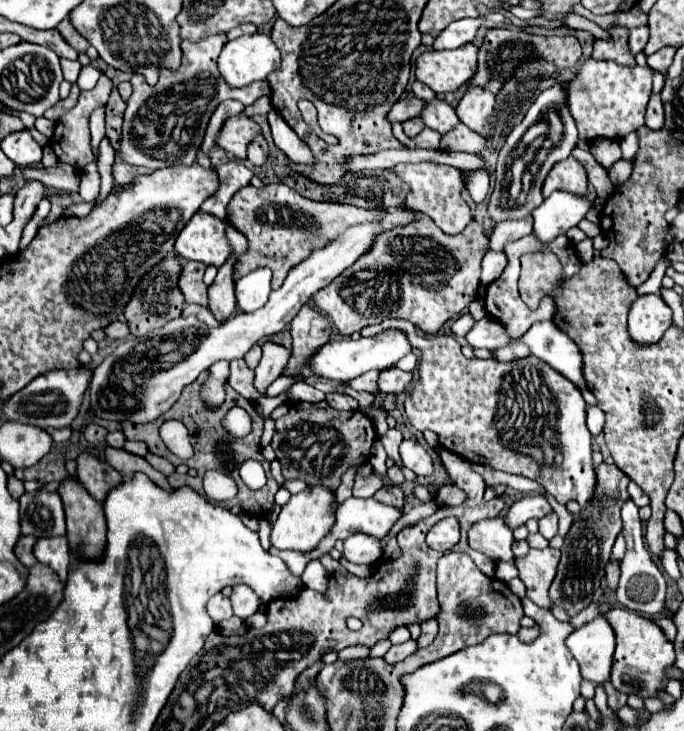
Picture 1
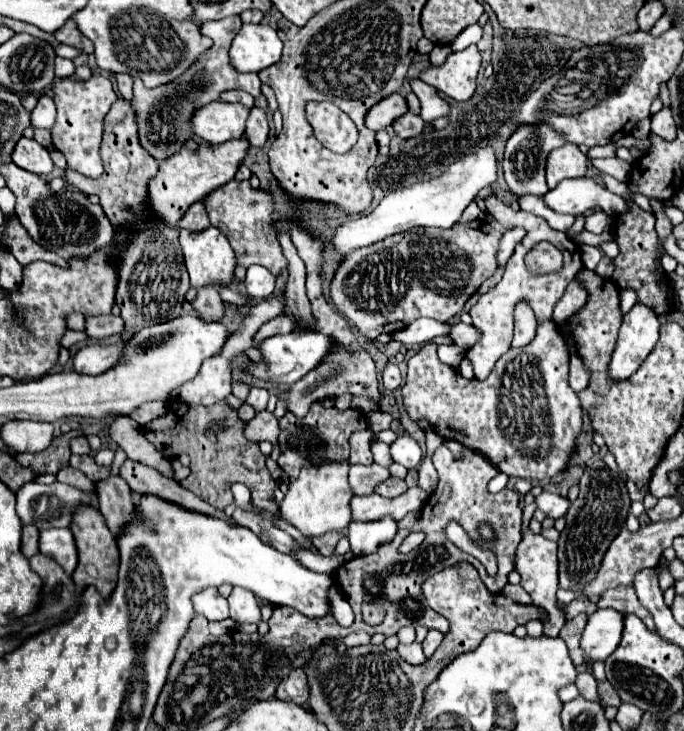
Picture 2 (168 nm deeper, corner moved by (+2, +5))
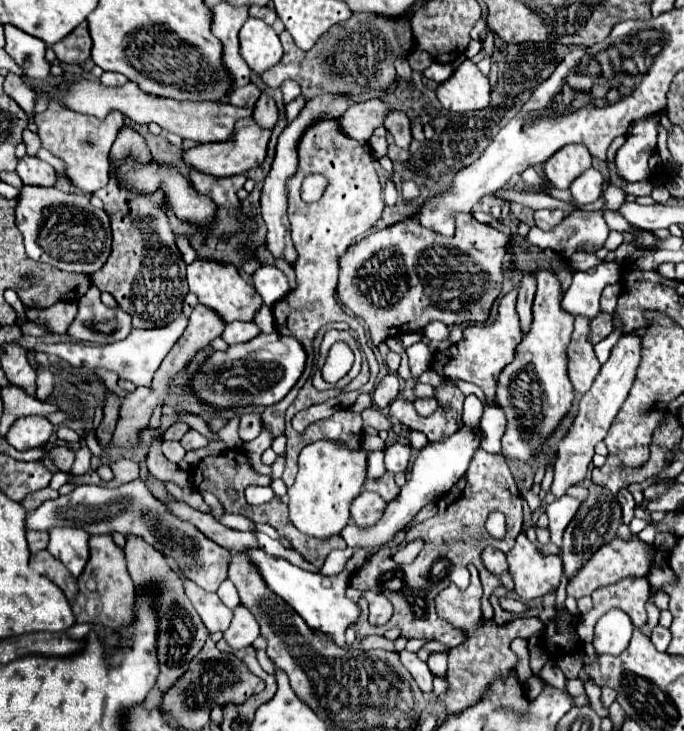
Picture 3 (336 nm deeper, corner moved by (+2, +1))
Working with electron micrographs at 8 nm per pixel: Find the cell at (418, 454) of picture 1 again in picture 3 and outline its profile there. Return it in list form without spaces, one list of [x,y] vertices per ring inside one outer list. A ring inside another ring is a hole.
[[[400,443],[386,447],[386,451],[384,451],[386,453],[386,457],[384,457],[386,469],[392,471],[392,473],[406,471],[406,467],[410,463],[410,451],[412,451],[410,445],[400,445]]]

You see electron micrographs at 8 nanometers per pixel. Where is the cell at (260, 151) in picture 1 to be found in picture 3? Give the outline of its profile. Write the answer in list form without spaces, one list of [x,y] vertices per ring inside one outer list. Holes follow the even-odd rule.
[[[262,93],[260,99],[254,105],[254,115],[252,117],[260,127],[272,129],[276,125],[276,121],[278,121],[278,105],[274,103],[274,99],[270,95]]]

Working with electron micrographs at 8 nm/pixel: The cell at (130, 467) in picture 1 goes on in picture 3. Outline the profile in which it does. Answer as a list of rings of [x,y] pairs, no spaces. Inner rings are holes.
[[[170,501],[166,505],[170,507],[170,511],[174,511],[174,515],[194,523],[208,539],[212,539],[214,543],[222,545],[224,549],[230,549],[230,551],[258,549],[258,541],[256,541],[254,533],[244,533],[244,531],[228,529],[228,527],[220,525],[210,513],[200,513],[200,511],[192,509],[190,505],[182,503],[182,501]]]

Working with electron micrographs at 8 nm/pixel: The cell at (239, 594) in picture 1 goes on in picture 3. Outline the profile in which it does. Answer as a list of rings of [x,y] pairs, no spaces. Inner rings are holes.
[[[238,605],[234,609],[234,619],[232,619],[228,631],[224,633],[224,639],[234,651],[238,651],[238,649],[252,645],[256,641],[258,633],[260,633],[260,627],[258,627],[254,615],[250,615],[246,611],[246,607]]]

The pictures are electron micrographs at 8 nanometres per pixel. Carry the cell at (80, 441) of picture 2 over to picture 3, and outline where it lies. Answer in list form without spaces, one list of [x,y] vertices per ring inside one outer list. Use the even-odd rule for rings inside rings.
[[[58,445],[50,449],[48,457],[58,467],[58,471],[64,471],[64,473],[68,473],[70,467],[72,467],[72,463],[74,463],[74,451],[70,451],[66,447],[58,447]]]

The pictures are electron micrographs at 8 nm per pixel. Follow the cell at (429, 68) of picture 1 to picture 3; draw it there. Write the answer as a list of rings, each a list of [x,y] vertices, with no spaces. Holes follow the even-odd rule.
[[[464,61],[450,79],[438,85],[436,95],[446,111],[480,111],[490,107],[490,81],[472,61]]]

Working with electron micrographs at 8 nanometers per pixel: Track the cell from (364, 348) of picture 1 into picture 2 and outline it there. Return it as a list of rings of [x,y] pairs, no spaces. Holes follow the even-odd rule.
[[[292,331],[292,333],[286,333],[286,335],[274,335],[274,337],[268,337],[266,341],[262,341],[262,345],[260,345],[264,361],[250,365],[248,371],[254,373],[256,377],[264,379],[264,381],[292,385],[298,379],[302,379],[306,373],[316,369],[334,349],[336,349],[336,341],[330,335],[324,335],[324,333],[298,335],[298,333]]]

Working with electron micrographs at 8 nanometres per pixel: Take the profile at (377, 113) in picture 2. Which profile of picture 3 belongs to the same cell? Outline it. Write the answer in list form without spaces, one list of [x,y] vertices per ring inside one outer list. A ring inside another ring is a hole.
[[[370,99],[366,103],[356,103],[338,119],[338,127],[344,135],[356,141],[368,141],[372,131],[384,123],[386,113],[390,111],[388,103],[380,99]]]

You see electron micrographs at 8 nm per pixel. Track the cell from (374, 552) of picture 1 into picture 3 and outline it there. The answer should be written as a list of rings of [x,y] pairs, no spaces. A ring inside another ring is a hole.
[[[462,425],[454,435],[440,439],[440,441],[430,441],[414,459],[412,469],[410,469],[410,477],[406,481],[406,485],[400,489],[400,495],[390,501],[384,517],[380,519],[380,523],[376,523],[370,529],[358,529],[358,525],[350,523],[346,529],[342,529],[342,537],[346,541],[348,547],[360,547],[360,549],[368,549],[372,551],[374,547],[384,545],[386,541],[390,541],[398,531],[404,529],[404,525],[408,521],[412,521],[412,517],[428,503],[438,501],[440,497],[444,497],[452,485],[466,473],[476,449],[480,447],[480,439],[482,439],[482,431],[478,427],[468,427]]]

